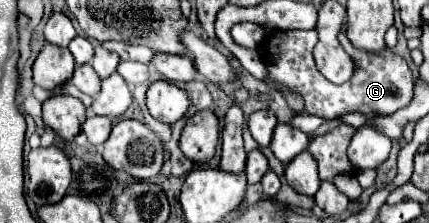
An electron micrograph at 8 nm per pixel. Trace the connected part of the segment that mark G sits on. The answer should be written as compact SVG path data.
M287 30L287 32L273 32L265 38L263 50L265 50L265 64L267 64L267 80L265 84L275 90L289 90L303 98L305 112L323 116L323 118L335 118L345 112L377 112L377 114L393 114L399 108L407 106L413 98L413 76L407 66L407 62L393 54L389 48L381 50L381 60L371 60L369 52L357 50L351 46L345 34L339 34L339 40L343 44L343 50L353 58L355 72L349 82L335 86L331 84L315 66L313 60L313 46L315 46L315 30Z

